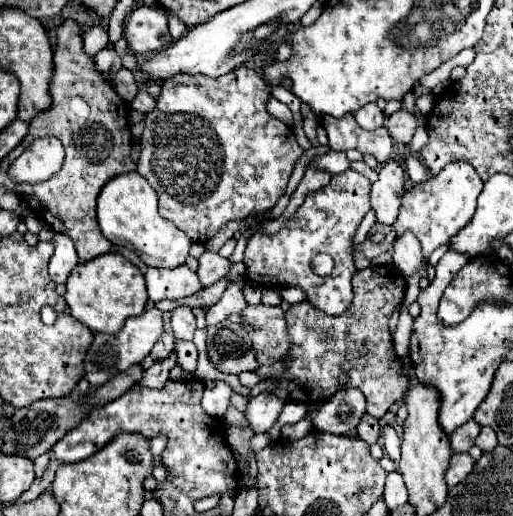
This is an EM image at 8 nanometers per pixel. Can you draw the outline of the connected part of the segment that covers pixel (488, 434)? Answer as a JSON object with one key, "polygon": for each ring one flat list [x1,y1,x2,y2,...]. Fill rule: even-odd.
{"polygon":[[483,427,481,433,479,433,479,437,477,437,477,441,475,441,475,445,481,451,485,451,485,453,493,451,497,447,497,435,495,435,495,431,491,427]]}

